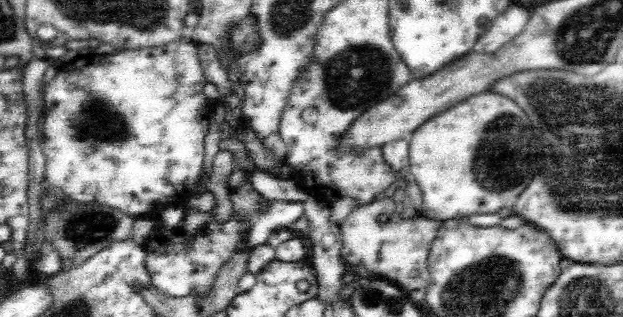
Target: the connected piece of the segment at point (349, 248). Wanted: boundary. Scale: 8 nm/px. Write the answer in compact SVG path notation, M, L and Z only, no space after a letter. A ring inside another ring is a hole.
M384 198L369 204L358 206L348 217L339 224L341 230L341 257L348 270L356 273L362 266L374 277L398 285L408 291L422 291L431 282L427 269L427 258L430 247L439 231L440 221L414 217L402 219L397 198ZM380 213L386 213L386 227L381 227L376 220ZM378 273L378 275L376 275Z

